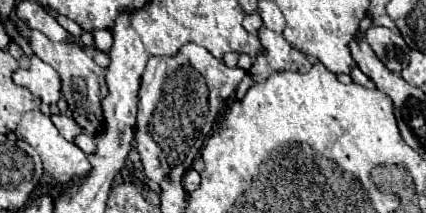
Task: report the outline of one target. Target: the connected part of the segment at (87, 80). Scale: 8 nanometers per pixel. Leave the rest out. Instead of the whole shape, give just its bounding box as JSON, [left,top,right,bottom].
[29,30,107,134]

